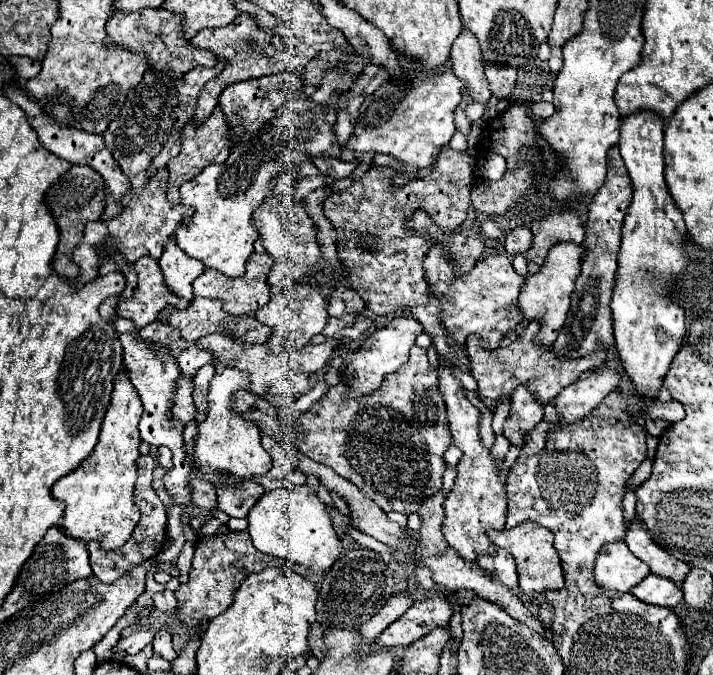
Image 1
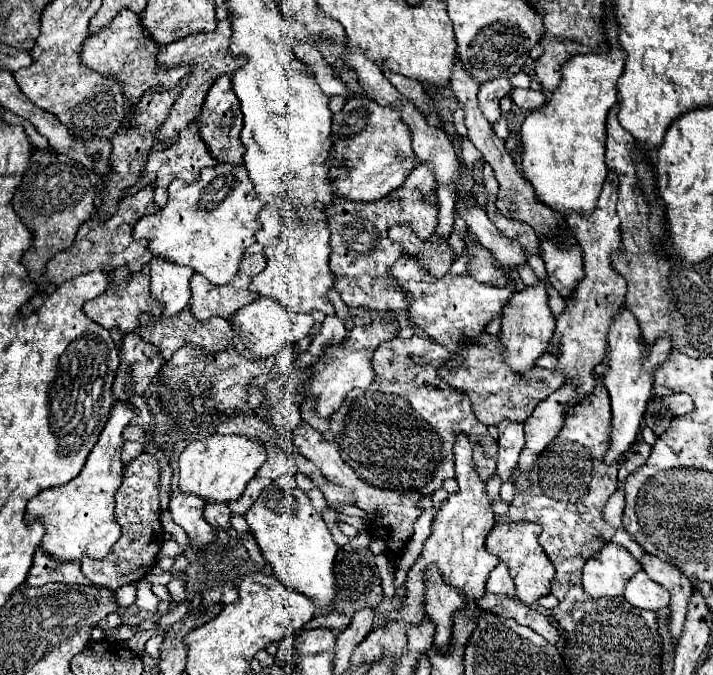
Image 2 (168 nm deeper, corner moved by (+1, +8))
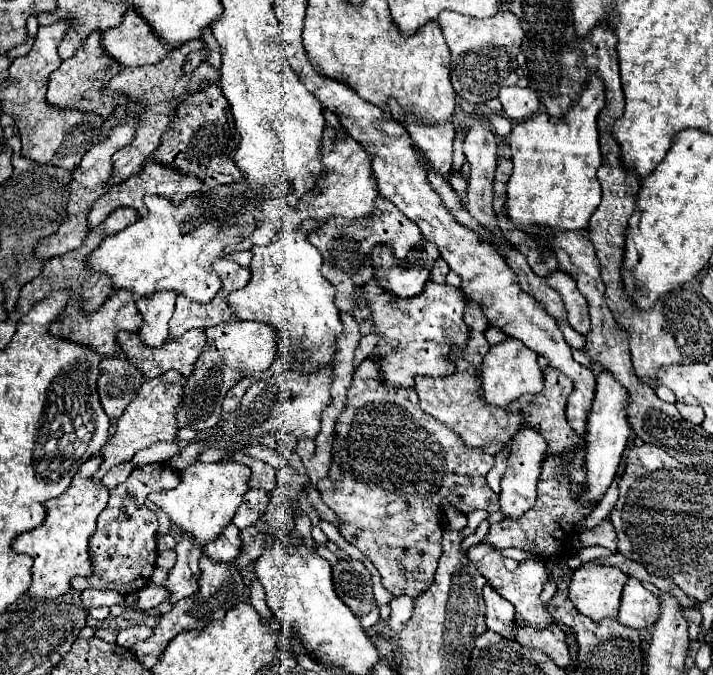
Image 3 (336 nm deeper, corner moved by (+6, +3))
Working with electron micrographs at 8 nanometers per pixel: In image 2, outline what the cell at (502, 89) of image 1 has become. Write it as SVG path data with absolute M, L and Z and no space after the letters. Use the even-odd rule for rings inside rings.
M508 76L490 80L488 84L482 84L482 86L480 86L480 92L478 92L480 110L482 110L484 118L486 118L490 124L496 124L498 118L502 116L500 98L508 96L510 90L512 90L512 86L510 86L510 78L508 78Z

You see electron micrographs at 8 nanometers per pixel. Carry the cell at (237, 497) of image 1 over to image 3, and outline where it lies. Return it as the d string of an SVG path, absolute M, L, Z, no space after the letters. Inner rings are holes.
M249 489L243 497L243 505L237 509L235 517L233 517L233 525L237 525L239 529L245 529L249 525L253 525L267 509L267 493L261 489Z

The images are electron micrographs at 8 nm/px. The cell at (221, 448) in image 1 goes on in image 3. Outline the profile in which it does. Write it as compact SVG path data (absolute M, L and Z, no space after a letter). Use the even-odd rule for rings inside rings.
M213 461L213 463L195 463L181 473L181 481L175 489L155 493L149 497L161 509L165 509L171 521L181 527L185 533L193 535L201 545L215 539L223 527L237 513L243 495L247 493L247 481L251 477L251 469L237 461Z

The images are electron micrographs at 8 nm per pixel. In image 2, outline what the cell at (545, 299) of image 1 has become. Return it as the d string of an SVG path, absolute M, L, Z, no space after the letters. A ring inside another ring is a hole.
M544 282L532 288L524 288L520 292L514 292L506 308L502 310L502 330L500 330L500 342L504 360L508 362L510 370L516 374L526 374L526 370L532 368L534 360L544 354L544 348L548 348L548 340L554 332L554 316L548 308L548 294Z

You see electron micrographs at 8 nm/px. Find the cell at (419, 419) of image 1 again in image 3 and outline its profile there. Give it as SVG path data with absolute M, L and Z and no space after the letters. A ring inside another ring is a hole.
M369 355L355 369L347 393L347 405L343 407L335 423L335 441L337 451L333 453L333 461L341 467L341 477L323 477L317 483L317 489L323 501L343 521L341 535L373 561L383 577L383 587L389 589L395 597L417 597L423 589L427 589L427 581L431 581L442 553L443 530L439 523L439 507L445 499L465 515L475 509L485 509L489 513L499 511L499 495L489 489L485 481L485 475L493 467L495 459L479 447L467 447L457 433L447 429L445 423L421 411L415 387L397 389L383 385L379 361L375 359L375 355ZM393 491L415 493L399 495Z

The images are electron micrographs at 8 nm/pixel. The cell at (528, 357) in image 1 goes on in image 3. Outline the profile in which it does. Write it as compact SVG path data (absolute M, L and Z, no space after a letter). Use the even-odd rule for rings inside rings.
M455 349L451 351L451 359L455 363L453 375L437 377L437 379L421 377L421 375L415 377L415 389L419 393L421 409L425 413L433 415L435 419L443 421L451 431L459 433L463 437L463 441L467 443L467 447L483 447L489 441L499 441L499 443L507 445L511 441L511 437L523 425L523 413L511 413L503 407L485 403L483 397L479 395L479 387L481 387L479 373Z

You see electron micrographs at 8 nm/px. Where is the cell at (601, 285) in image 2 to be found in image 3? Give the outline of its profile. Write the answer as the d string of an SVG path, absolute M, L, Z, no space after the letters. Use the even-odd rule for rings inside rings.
M547 367L543 371L543 391L537 393L537 395L525 395L517 401L513 401L507 409L509 411L523 411L525 415L525 425L531 425L533 429L541 429L543 437L547 437L547 443L549 443L549 449L547 453L563 453L563 451L569 451L573 449L573 445L577 445L577 437L575 437L575 431L569 427L567 419L565 419L565 405L567 405L567 397L571 395L573 391L573 381L561 373L559 369L553 369L553 367Z

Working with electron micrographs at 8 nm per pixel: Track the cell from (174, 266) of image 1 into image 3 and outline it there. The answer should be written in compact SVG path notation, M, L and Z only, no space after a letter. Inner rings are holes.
M169 289L141 297L137 299L137 309L143 315L143 327L139 329L143 341L153 347L163 345L169 335L169 319L173 317L175 309L175 293Z

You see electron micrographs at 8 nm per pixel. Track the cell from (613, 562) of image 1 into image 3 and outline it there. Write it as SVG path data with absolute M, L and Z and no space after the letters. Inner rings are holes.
M585 563L573 571L569 599L593 621L601 621L603 617L617 617L621 591L627 579L629 577L613 565Z

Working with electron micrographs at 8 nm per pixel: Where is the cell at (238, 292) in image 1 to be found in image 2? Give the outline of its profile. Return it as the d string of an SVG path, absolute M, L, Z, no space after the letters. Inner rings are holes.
M244 256L238 274L226 286L212 286L204 276L194 274L190 280L192 300L190 312L196 320L204 320L210 316L230 318L240 308L252 304L252 292L248 290L252 282L252 256Z

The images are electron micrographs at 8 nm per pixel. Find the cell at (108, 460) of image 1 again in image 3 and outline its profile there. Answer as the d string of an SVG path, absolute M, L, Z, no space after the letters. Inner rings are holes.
M93 455L85 465L81 465L79 473L75 473L73 483L59 497L45 501L45 519L39 527L21 533L13 541L13 549L17 553L27 553L35 559L33 563L33 581L29 593L37 599L55 599L69 591L69 581L75 575L89 575L93 569L89 555L89 539L97 529L97 517L105 509L109 491L101 481L91 479L101 465L101 457Z

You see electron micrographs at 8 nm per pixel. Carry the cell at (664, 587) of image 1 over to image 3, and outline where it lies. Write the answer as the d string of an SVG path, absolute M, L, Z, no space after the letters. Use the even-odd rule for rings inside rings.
M629 577L621 595L617 619L619 623L635 629L653 625L659 619L659 599L651 591L647 591L641 581Z

